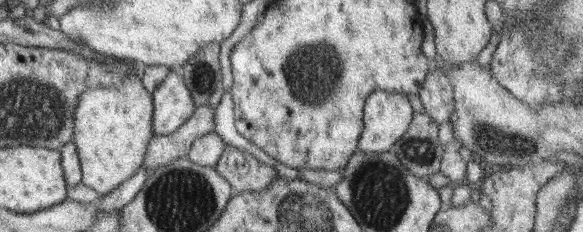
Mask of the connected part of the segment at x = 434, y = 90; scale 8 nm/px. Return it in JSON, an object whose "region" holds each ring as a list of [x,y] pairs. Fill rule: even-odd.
{"region":[[[437,69],[426,76],[419,97],[424,112],[438,124],[452,118],[455,110],[454,86],[443,71]]]}

